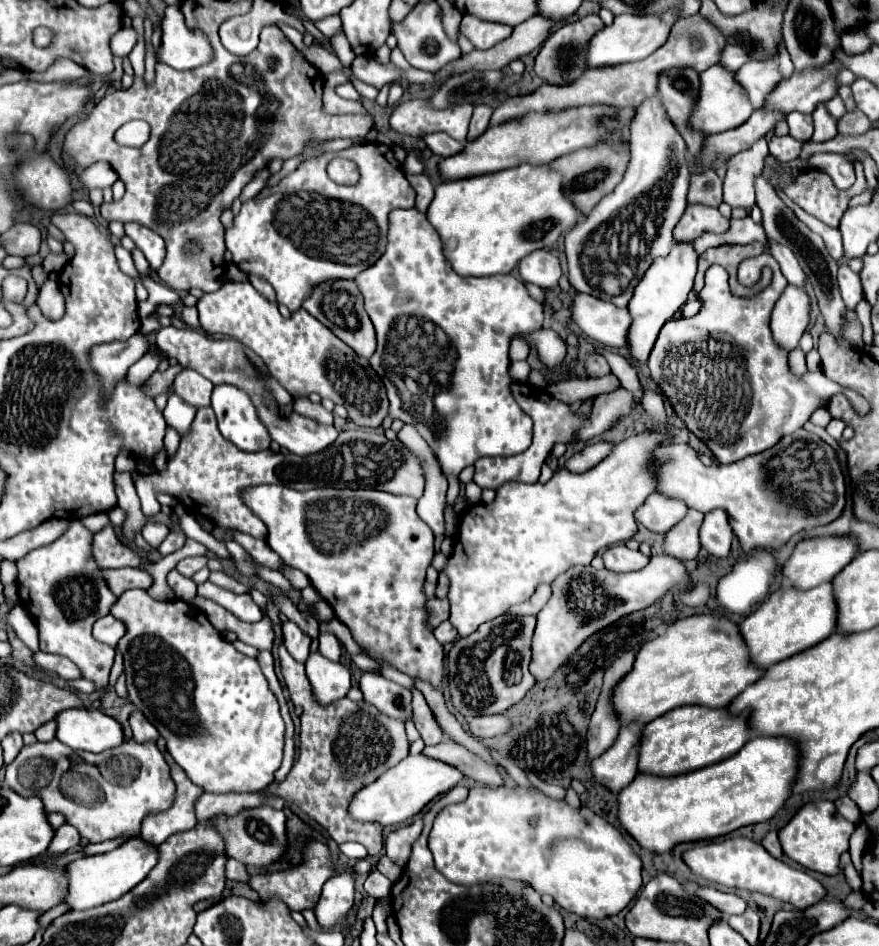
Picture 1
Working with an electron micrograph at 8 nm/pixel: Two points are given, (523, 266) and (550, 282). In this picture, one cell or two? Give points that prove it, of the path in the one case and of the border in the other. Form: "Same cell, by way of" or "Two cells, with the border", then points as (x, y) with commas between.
Same cell, by way of (537, 276)

